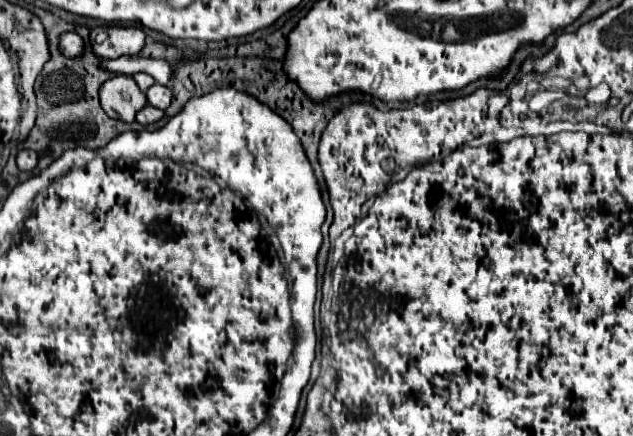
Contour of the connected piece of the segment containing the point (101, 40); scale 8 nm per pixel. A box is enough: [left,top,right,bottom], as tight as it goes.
[89,27,145,59]

